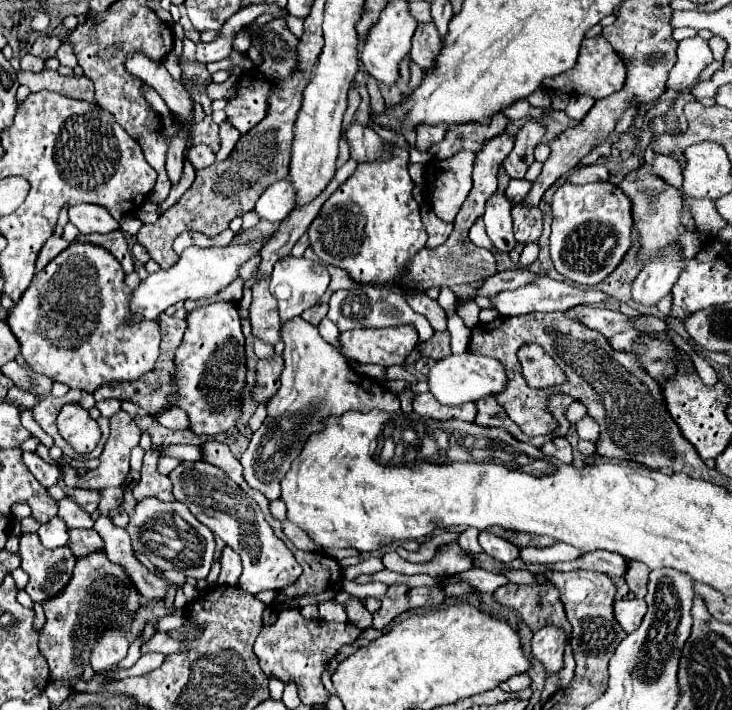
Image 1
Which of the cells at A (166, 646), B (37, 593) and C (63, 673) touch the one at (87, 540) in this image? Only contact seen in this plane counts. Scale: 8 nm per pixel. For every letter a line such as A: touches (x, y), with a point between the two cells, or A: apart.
A: apart
B: touches (72, 551)
C: touches (89, 553)

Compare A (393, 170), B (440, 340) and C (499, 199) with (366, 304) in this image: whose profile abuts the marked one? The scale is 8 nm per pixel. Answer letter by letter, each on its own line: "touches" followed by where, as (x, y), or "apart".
A: touches (386, 288)
B: touches (427, 339)
C: apart

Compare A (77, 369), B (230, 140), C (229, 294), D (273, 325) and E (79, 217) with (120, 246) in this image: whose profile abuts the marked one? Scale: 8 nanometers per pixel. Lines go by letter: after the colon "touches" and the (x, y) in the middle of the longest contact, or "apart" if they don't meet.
A: touches (105, 249)
B: apart
C: apart
D: apart
E: touches (100, 232)

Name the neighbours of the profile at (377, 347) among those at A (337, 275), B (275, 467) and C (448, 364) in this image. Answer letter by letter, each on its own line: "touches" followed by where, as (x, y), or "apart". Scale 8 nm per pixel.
A: apart
B: touches (345, 356)
C: apart

